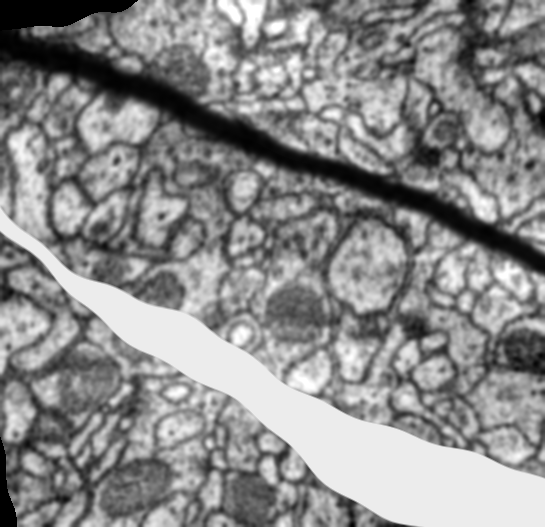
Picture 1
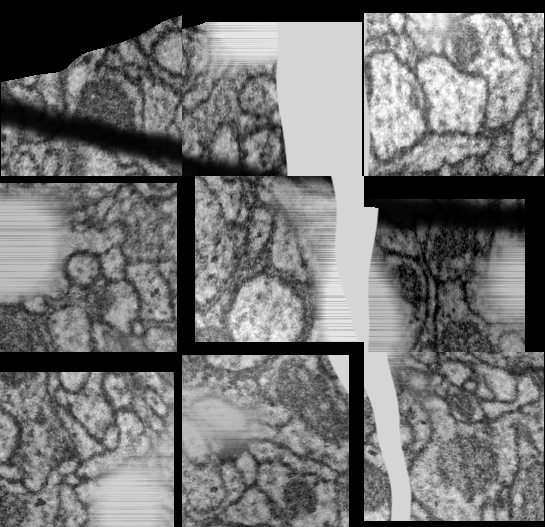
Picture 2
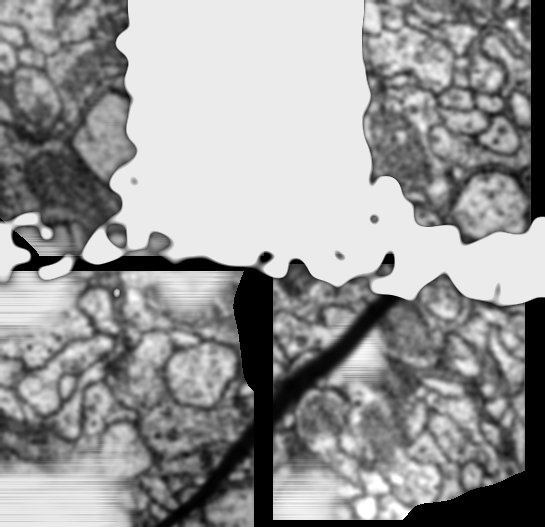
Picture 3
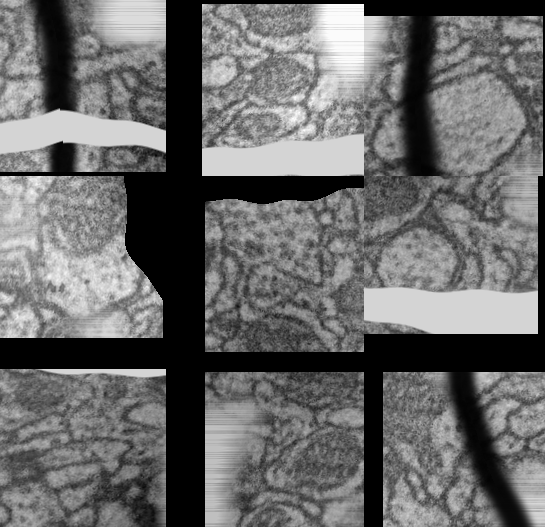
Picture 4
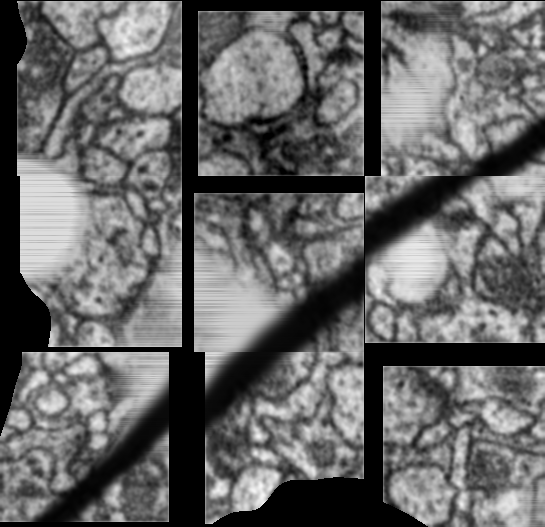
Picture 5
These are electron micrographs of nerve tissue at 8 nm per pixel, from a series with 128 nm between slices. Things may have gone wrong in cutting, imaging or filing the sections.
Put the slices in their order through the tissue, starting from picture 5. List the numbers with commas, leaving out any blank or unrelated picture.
5, 1, 3, 2, 4

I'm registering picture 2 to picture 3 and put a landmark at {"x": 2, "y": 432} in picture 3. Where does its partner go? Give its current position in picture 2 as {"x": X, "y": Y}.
{"x": 169, "y": 404}

